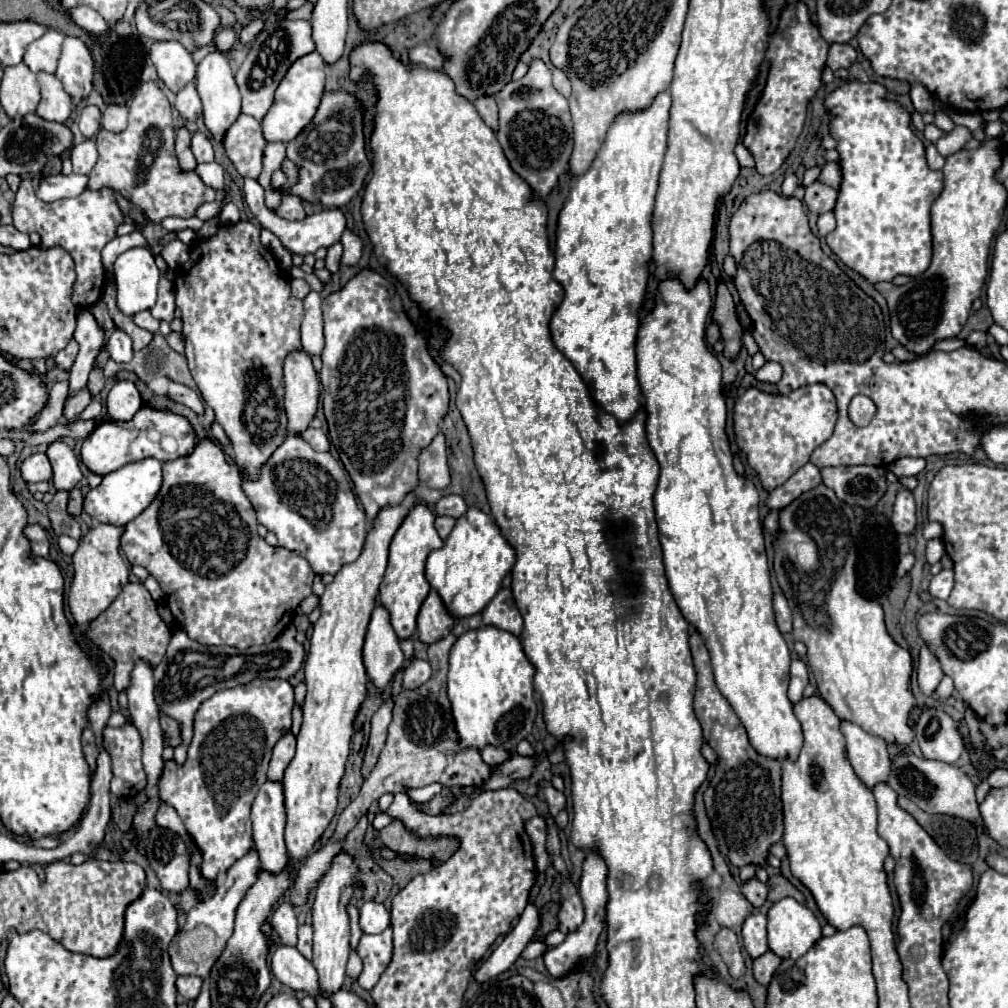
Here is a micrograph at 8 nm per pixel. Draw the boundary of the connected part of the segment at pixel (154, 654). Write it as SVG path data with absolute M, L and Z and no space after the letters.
M141 582L123 586L121 594L113 600L113 604L101 616L89 622L87 636L93 640L93 644L97 644L105 654L113 658L115 662L113 682L117 692L125 692L129 688L135 662L145 660L149 666L157 666L171 642L171 630L159 616L155 600Z

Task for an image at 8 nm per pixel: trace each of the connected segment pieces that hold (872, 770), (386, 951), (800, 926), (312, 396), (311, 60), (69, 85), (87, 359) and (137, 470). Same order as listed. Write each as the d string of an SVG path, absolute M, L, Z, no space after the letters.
M843 722L841 730L847 740L849 762L859 780L867 788L875 788L881 782L885 784L891 774L891 758L885 742L851 722Z
M391 928L383 930L381 934L363 934L357 946L357 954L363 960L363 970L357 978L359 986L365 990L371 990L377 980L381 978L381 974L385 972L385 968L391 962L393 956L393 936L391 936Z
M783 898L771 906L769 914L769 948L779 958L801 958L819 938L821 926L815 914L795 898Z
M293 350L287 354L285 358L285 412L289 418L289 432L293 434L301 434L301 430L305 430L309 426L309 422L313 420L315 412L317 412L317 402L319 402L319 378L317 372L313 370L311 364L311 356L303 350Z
M317 52L305 54L289 66L287 74L283 76L283 80L277 86L275 100L273 100L269 112L261 120L263 136L267 142L287 144L313 120L317 106L319 106L319 100L323 96L323 88L325 88L325 70L323 68L325 68L325 62Z
M67 36L55 76L63 82L71 98L87 98L93 90L94 61L87 46L78 38Z
M89 308L77 314L75 340L79 342L79 354L69 374L69 398L79 394L87 386L87 378L93 368L93 362L105 344L105 330L99 326L99 322L95 320Z
M155 458L137 460L103 476L103 482L87 492L83 510L97 522L125 526L127 522L137 518L145 510L145 506L149 506L149 502L157 496L159 488L161 488L161 462Z

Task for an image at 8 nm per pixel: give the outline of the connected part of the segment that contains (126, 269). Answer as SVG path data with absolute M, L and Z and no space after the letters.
M131 248L115 260L117 306L123 314L149 310L157 300L161 272L147 248Z

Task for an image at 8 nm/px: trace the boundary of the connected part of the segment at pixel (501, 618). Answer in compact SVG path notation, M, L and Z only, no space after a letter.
M501 588L495 594L495 598L485 606L483 624L505 630L505 632L511 632L515 636L521 636L523 618L521 618L521 612L515 606L511 588Z

